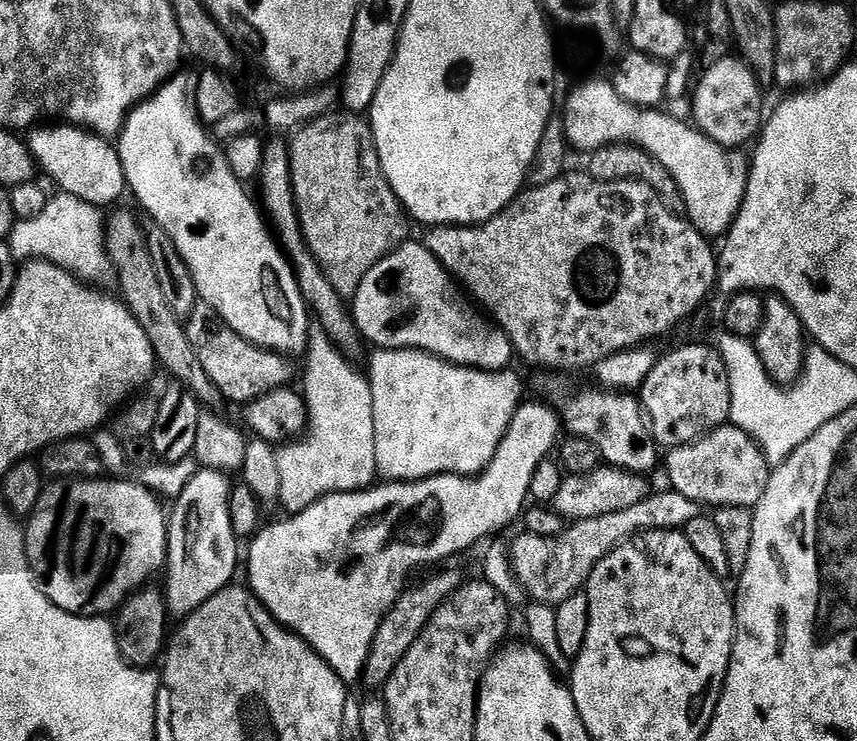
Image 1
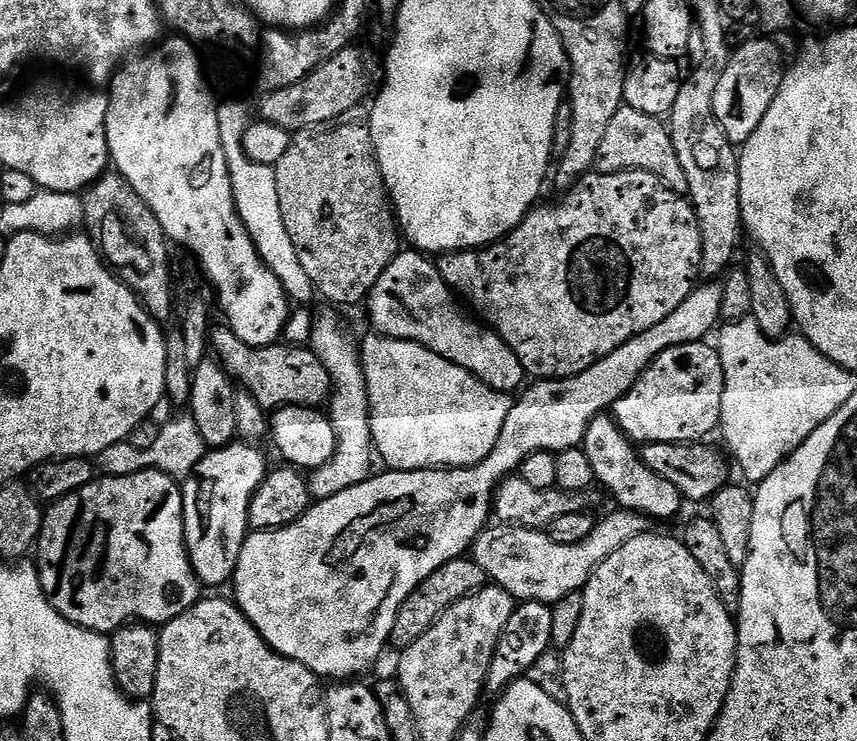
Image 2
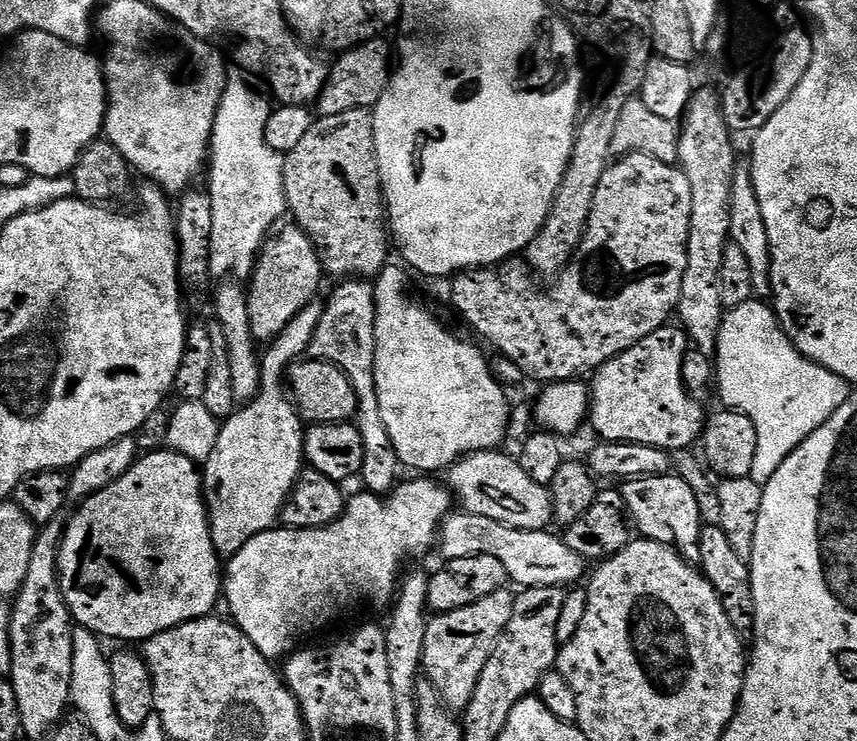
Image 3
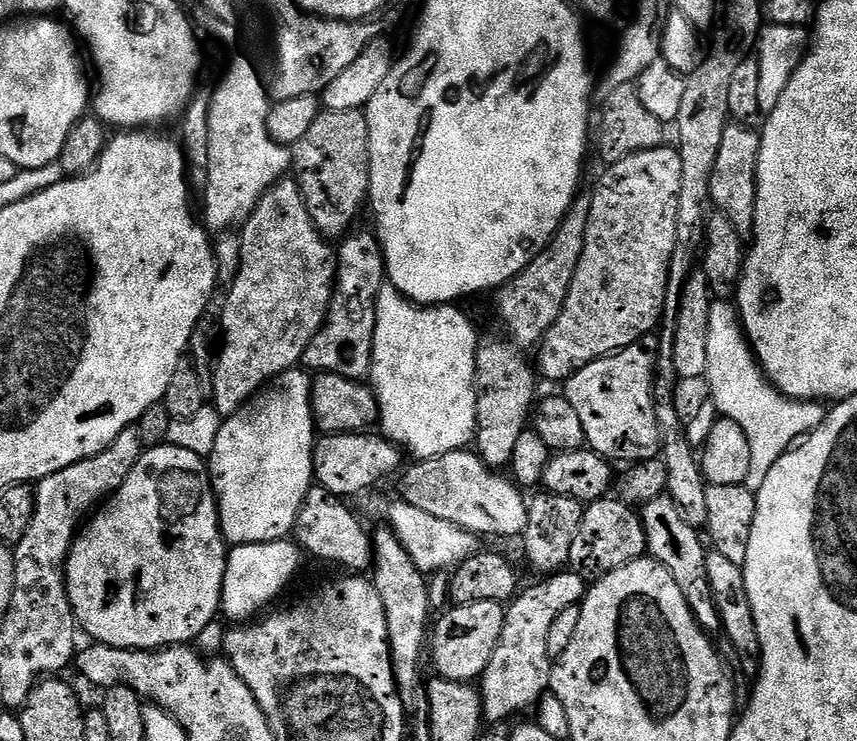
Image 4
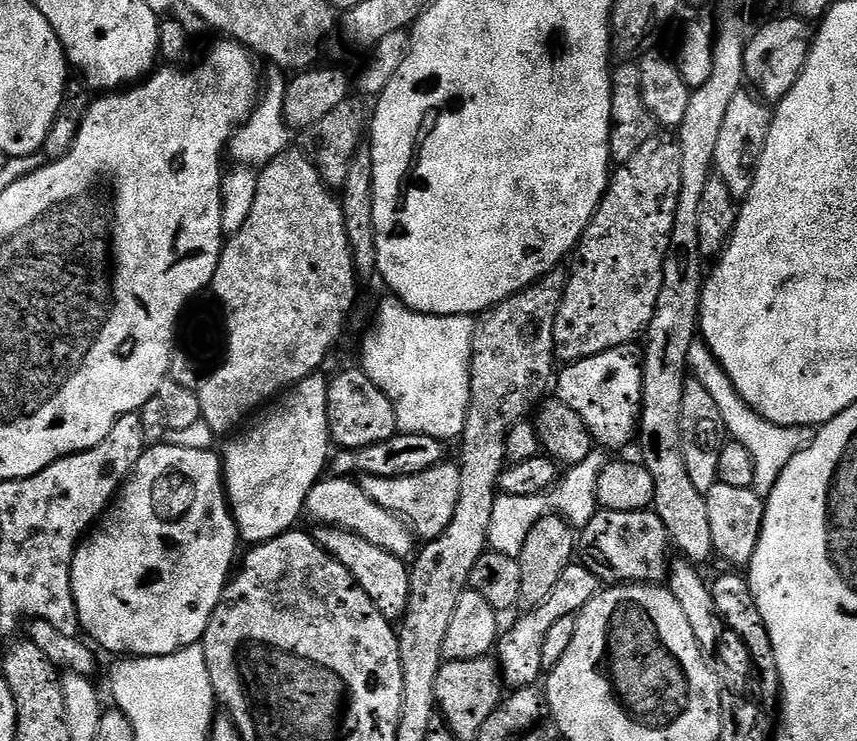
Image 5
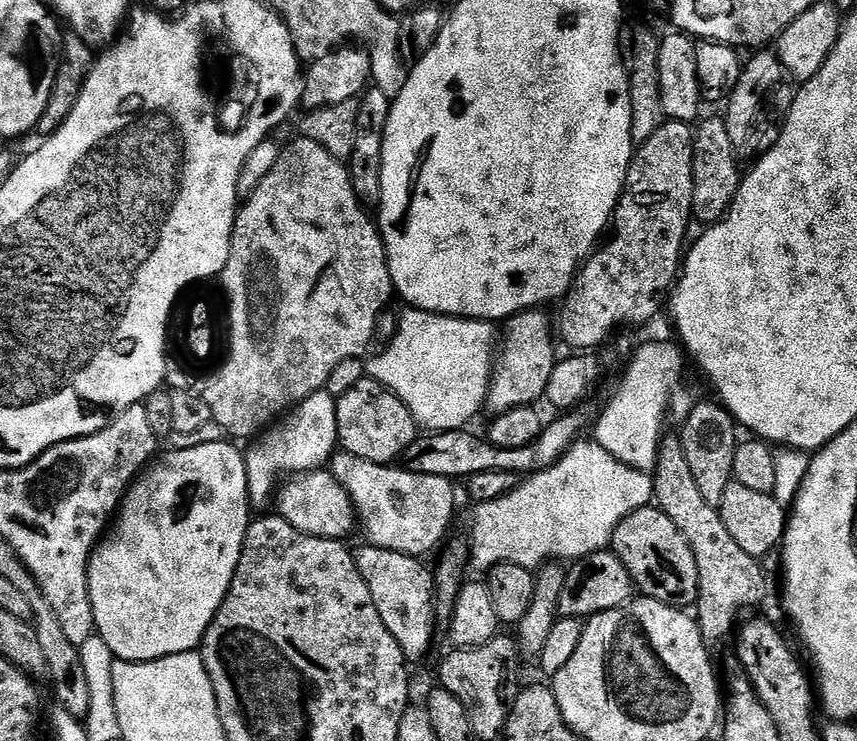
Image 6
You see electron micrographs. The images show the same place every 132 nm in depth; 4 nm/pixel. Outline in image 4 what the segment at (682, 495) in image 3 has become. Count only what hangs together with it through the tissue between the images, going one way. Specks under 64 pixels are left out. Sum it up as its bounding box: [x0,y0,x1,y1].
[642,494,713,609]

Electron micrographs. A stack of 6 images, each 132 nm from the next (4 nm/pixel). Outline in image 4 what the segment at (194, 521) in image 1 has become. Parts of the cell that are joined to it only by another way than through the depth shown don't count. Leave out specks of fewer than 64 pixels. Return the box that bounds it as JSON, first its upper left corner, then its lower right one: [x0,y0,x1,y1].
[210,367,318,545]

